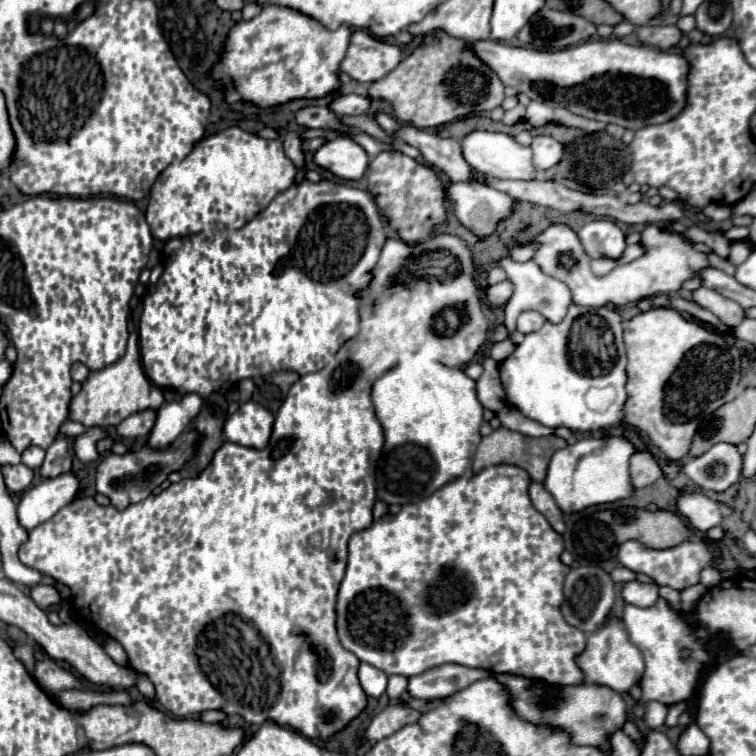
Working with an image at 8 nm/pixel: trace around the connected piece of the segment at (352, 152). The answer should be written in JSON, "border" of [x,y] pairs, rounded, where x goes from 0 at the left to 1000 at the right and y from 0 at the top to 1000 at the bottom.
{"border":[[[444,183],[429,188],[415,201],[415,217],[437,225],[447,235],[474,238],[487,222],[487,206],[466,183]]]}

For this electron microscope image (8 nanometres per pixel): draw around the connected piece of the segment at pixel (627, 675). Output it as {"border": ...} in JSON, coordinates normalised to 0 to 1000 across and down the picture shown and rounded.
{"border":[[[810,815],[799,828],[788,831],[775,844],[775,857],[762,868],[762,878],[772,892],[772,905],[799,905],[815,915],[831,915],[852,892],[852,873],[847,860],[833,849],[820,815]]]}

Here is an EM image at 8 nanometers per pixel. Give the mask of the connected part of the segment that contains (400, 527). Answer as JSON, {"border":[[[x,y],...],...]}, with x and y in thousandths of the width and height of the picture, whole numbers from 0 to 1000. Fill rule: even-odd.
{"border":[[[675,614],[646,616],[638,624],[627,627],[624,632],[603,632],[587,640],[571,656],[548,667],[537,667],[526,680],[511,680],[503,688],[497,688],[489,698],[466,706],[460,717],[460,730],[463,730],[460,751],[444,794],[444,815],[447,815],[444,831],[447,831],[450,852],[458,860],[468,862],[476,876],[484,876],[513,894],[529,892],[542,897],[585,878],[608,878],[608,881],[640,884],[651,892],[659,892],[659,889],[685,892],[704,899],[720,899],[725,905],[743,905],[743,907],[767,905],[767,886],[762,886],[762,878],[757,876],[757,870],[762,868],[762,860],[772,857],[775,839],[770,833],[762,833],[759,828],[751,828],[751,823],[746,823],[746,815],[741,810],[741,796],[746,794],[743,772],[754,754],[741,743],[746,717],[743,717],[743,709],[730,701],[725,688],[704,669],[698,659],[698,638],[701,638],[698,624],[685,616],[675,616]]]}

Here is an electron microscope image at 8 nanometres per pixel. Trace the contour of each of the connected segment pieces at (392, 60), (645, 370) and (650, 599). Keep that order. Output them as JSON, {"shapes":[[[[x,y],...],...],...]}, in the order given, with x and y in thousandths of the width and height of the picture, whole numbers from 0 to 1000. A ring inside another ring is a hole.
{"shapes":[[[[468,40],[450,95],[474,108],[495,108],[521,93],[529,79],[532,69],[526,61],[505,56],[484,40]]],[[[862,407],[839,418],[825,429],[825,452],[831,466],[831,532],[823,558],[844,566],[857,587],[873,593],[881,606],[897,608],[910,603],[929,553],[976,524],[981,463],[963,458],[955,444],[942,442],[918,423],[902,421],[892,407]]],[[[828,770],[823,778],[823,791],[828,799],[839,799],[847,804],[860,804],[870,794],[870,775],[868,772],[852,772],[852,770]]]]}

